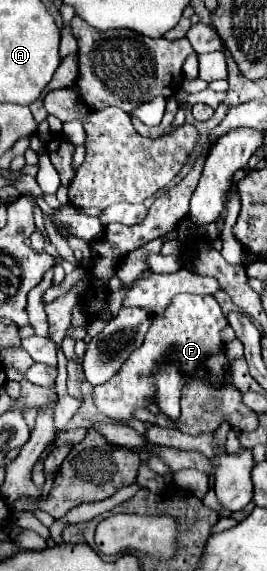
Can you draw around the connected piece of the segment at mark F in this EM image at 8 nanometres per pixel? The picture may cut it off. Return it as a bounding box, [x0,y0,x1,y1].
[94,295,230,425]

